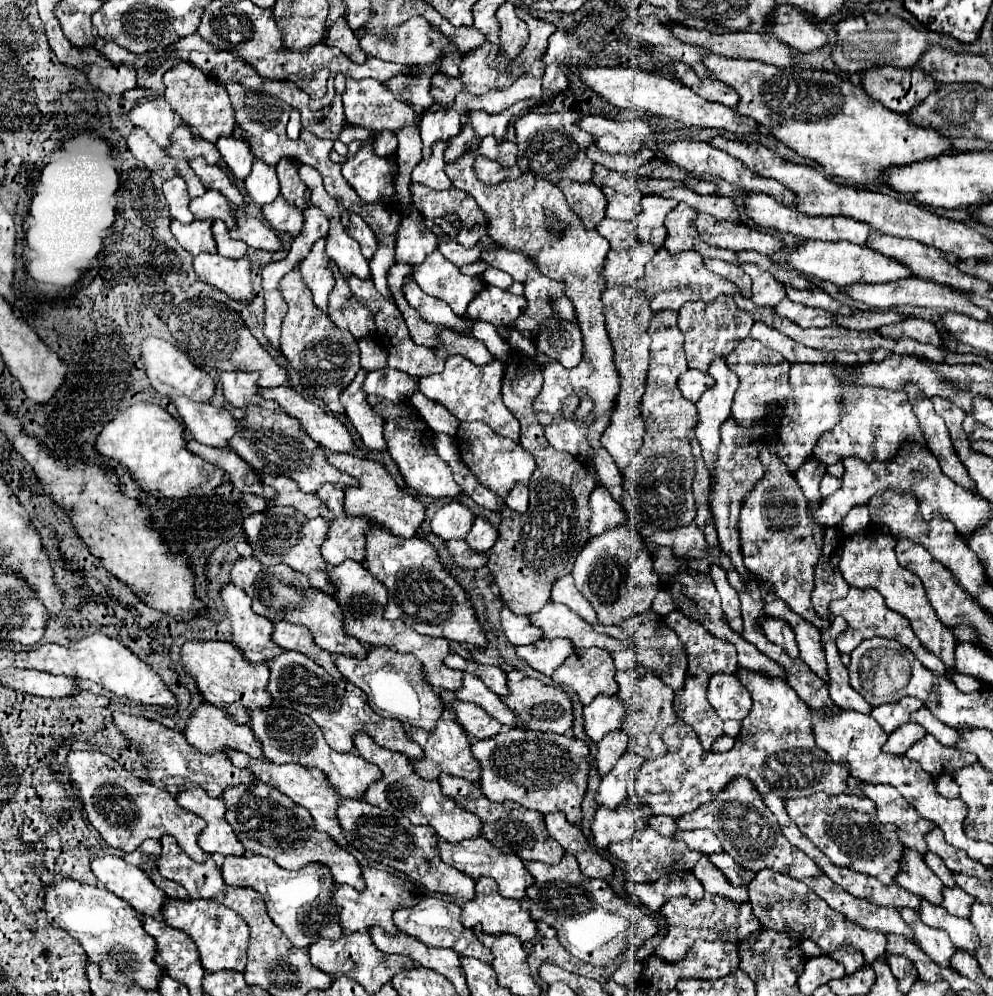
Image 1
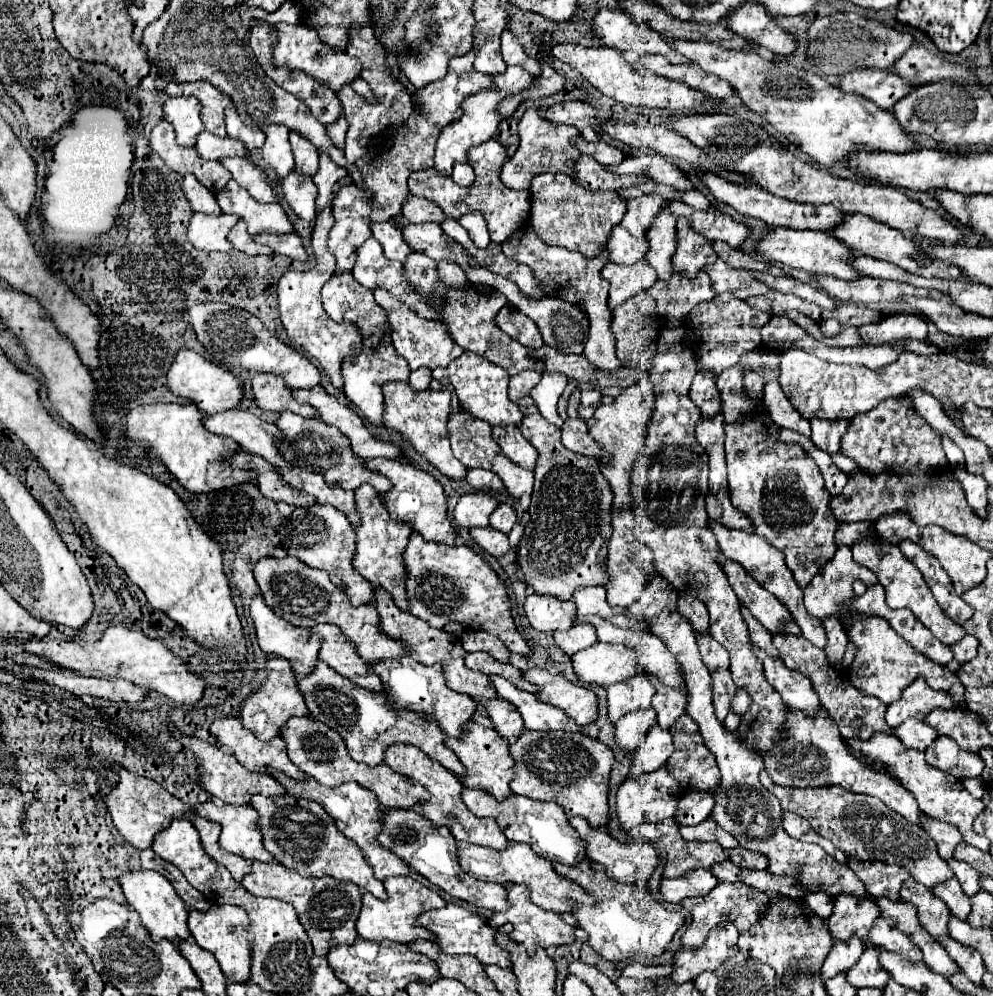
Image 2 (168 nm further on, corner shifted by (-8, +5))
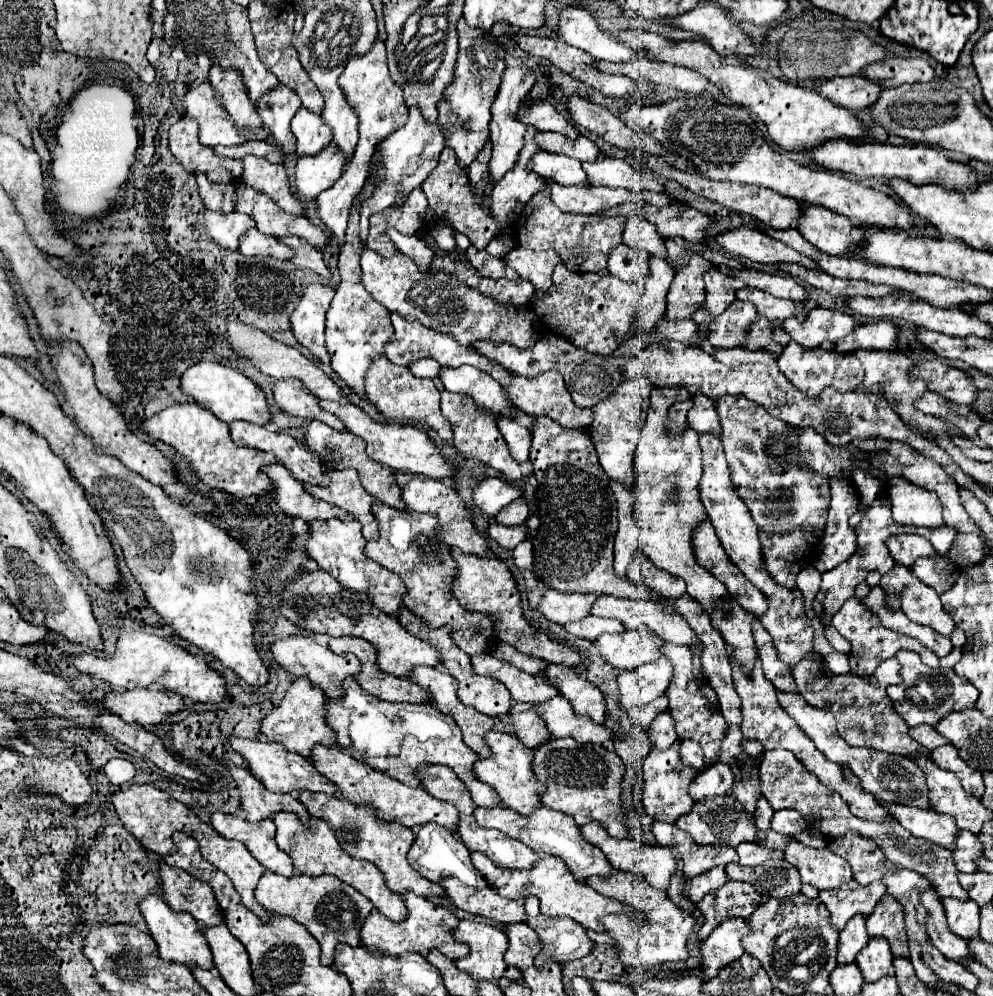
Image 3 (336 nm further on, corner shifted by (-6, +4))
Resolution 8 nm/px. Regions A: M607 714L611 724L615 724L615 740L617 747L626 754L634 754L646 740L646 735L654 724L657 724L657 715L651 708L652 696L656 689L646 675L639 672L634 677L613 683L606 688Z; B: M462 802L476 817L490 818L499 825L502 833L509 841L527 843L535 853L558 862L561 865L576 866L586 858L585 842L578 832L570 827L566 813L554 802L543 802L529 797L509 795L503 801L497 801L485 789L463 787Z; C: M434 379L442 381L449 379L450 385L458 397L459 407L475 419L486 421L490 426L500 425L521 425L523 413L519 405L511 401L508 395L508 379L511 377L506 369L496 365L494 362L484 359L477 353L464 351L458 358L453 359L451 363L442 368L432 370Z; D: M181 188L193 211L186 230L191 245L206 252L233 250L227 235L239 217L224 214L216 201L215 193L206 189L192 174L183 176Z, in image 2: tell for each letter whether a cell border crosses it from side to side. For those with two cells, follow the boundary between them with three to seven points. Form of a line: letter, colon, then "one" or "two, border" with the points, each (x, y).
A: two, border (650, 708), (641, 708), (628, 712), (614, 723)
B: one
C: one
D: two, border (193, 212), (208, 213), (222, 213)

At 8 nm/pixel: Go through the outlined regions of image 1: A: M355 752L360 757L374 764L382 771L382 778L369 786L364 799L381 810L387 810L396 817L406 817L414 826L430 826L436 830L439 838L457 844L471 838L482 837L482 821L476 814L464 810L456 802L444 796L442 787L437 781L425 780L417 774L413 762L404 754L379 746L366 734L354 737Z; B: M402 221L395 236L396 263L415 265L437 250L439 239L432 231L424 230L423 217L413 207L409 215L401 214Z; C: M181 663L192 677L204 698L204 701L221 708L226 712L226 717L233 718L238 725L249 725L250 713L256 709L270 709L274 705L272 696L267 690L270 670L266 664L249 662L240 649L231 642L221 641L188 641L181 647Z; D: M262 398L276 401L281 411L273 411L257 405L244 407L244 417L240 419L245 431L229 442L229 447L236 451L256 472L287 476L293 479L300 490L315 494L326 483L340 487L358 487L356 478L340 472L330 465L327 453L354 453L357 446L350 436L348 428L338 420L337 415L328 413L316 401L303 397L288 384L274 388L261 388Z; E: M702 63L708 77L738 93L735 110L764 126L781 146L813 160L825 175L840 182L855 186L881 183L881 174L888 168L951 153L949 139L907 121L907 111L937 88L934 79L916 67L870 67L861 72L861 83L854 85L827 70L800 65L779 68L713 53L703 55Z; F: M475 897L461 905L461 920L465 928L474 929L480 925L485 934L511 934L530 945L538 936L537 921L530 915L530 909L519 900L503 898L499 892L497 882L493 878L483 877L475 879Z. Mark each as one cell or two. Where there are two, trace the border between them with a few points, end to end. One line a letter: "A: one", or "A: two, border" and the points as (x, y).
A: one
B: one
C: one
D: two, border (282, 410), (294, 417), (301, 427), (328, 451)
E: two, border (860, 84), (861, 89), (872, 100), (877, 101), (892, 111), (906, 115)
F: one

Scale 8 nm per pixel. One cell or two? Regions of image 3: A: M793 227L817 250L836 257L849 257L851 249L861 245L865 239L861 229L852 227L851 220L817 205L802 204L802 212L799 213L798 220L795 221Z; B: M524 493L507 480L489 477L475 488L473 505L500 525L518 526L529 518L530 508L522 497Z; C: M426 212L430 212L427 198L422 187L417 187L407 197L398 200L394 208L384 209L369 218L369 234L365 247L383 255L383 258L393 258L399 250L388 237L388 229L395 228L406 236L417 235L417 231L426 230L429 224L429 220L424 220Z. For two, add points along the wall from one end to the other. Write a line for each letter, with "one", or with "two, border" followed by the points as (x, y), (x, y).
A: one
B: two, border (521, 497), (508, 503), (494, 519)
C: one

